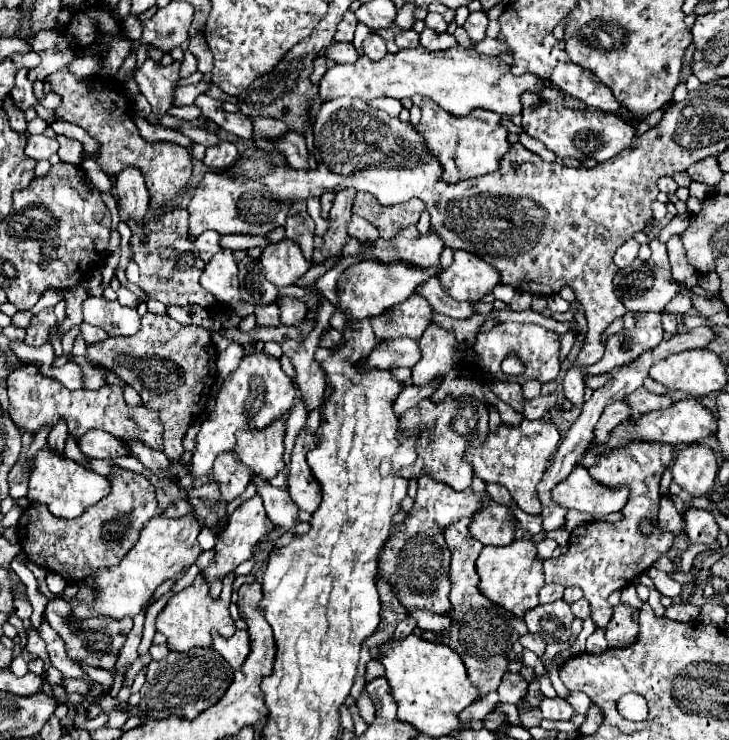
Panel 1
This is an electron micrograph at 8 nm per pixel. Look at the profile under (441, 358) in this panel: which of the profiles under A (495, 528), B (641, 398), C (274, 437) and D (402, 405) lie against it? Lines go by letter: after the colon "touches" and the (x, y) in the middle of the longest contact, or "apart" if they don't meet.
A: apart
B: apart
C: apart
D: touches (424, 385)

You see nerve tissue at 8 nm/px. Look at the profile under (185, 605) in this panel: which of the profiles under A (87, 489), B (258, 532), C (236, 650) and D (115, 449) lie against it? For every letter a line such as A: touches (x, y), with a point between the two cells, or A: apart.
A: apart
B: touches (205, 581)
C: touches (221, 636)
D: apart

